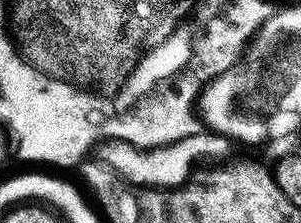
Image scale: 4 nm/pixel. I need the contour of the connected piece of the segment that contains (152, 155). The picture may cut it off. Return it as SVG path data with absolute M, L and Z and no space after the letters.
M198 130L195 135L188 135L174 143L162 147L136 147L122 139L106 139L97 143L95 147L96 158L110 167L116 175L126 183L135 187L151 187L154 189L172 189L181 186L190 178L194 170L196 159L203 155L213 155L217 151L216 134L208 130Z

